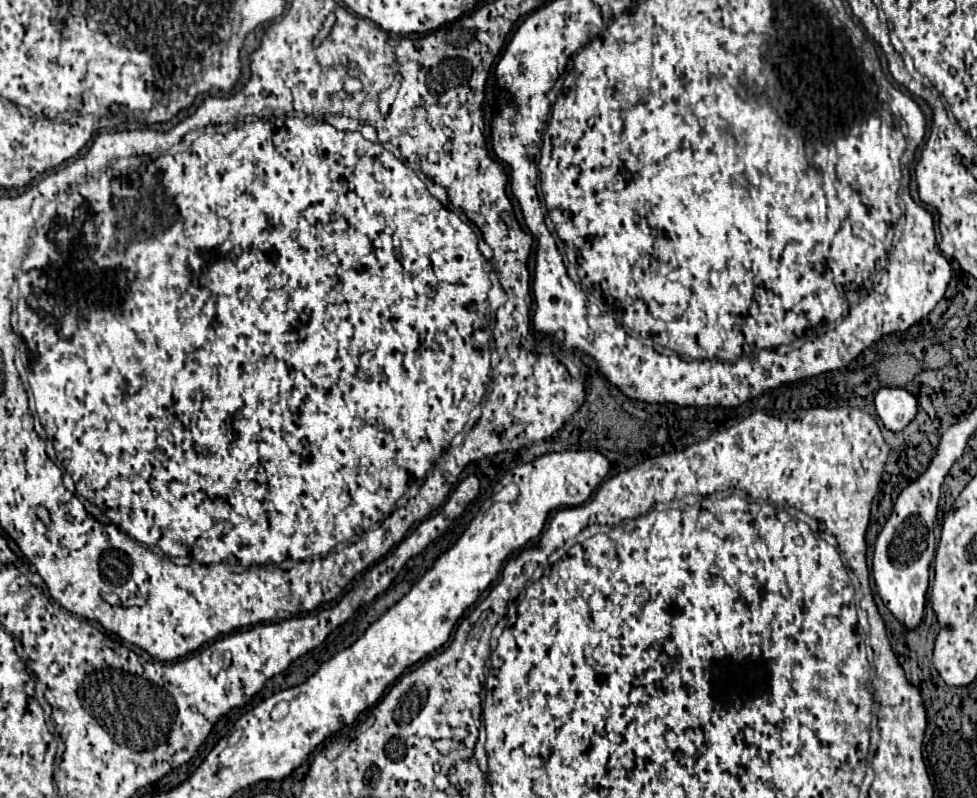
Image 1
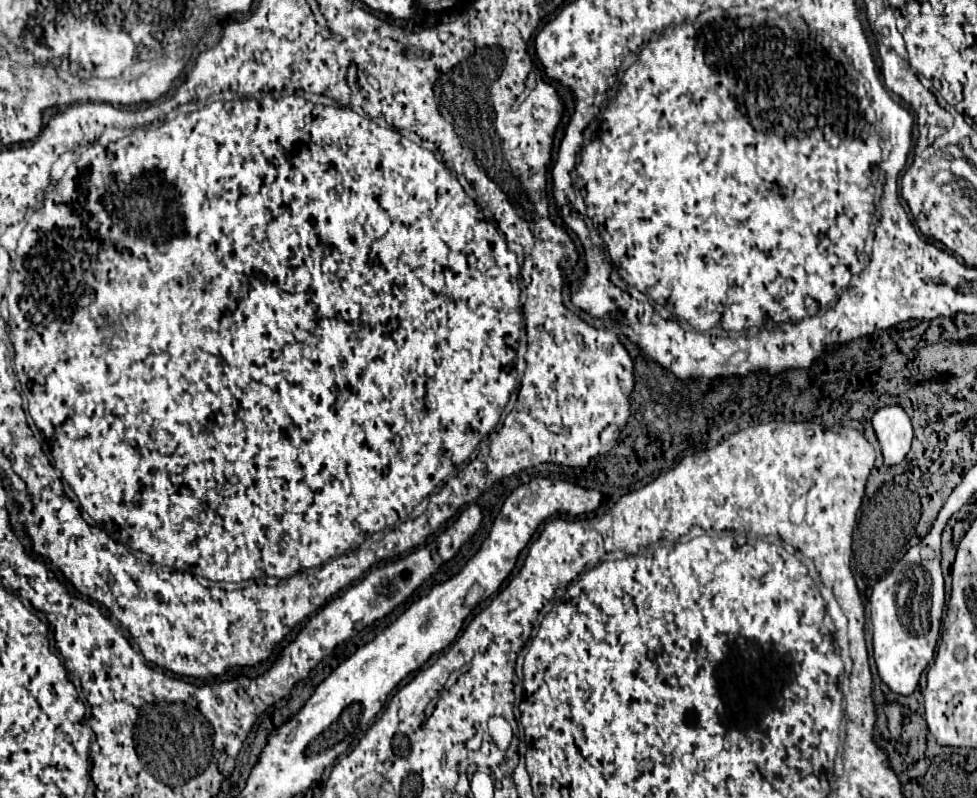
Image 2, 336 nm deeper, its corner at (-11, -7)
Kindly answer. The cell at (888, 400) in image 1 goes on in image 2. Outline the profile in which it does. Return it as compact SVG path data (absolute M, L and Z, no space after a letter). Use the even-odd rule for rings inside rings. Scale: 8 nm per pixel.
M884 407L878 409L872 417L874 433L882 447L884 465L900 463L910 451L912 441L912 423L902 407Z

